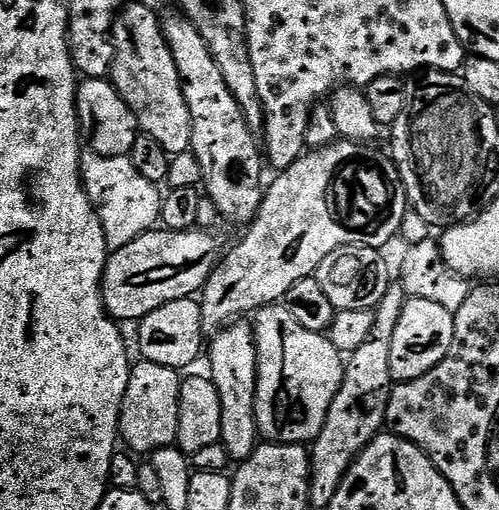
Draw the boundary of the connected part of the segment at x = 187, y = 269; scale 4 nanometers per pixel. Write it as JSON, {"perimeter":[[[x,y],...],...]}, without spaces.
{"perimeter":[[[154,227],[139,239],[127,243],[127,247],[112,250],[101,280],[101,298],[105,300],[110,317],[118,323],[139,323],[151,315],[151,311],[175,299],[200,294],[219,260],[213,236],[212,232],[198,228],[173,231]]]}

